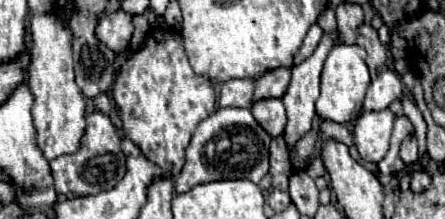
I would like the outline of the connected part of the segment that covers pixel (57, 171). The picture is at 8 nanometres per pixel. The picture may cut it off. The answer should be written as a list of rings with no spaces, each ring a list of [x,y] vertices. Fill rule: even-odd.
[[[95,110],[85,120],[87,120],[87,126],[85,126],[85,134],[81,138],[79,150],[75,154],[59,156],[49,162],[57,194],[67,194],[67,192],[75,192],[79,196],[99,194],[103,190],[115,188],[117,182],[127,172],[125,154],[121,150],[121,138],[119,138],[113,122],[109,120],[109,116]]]

